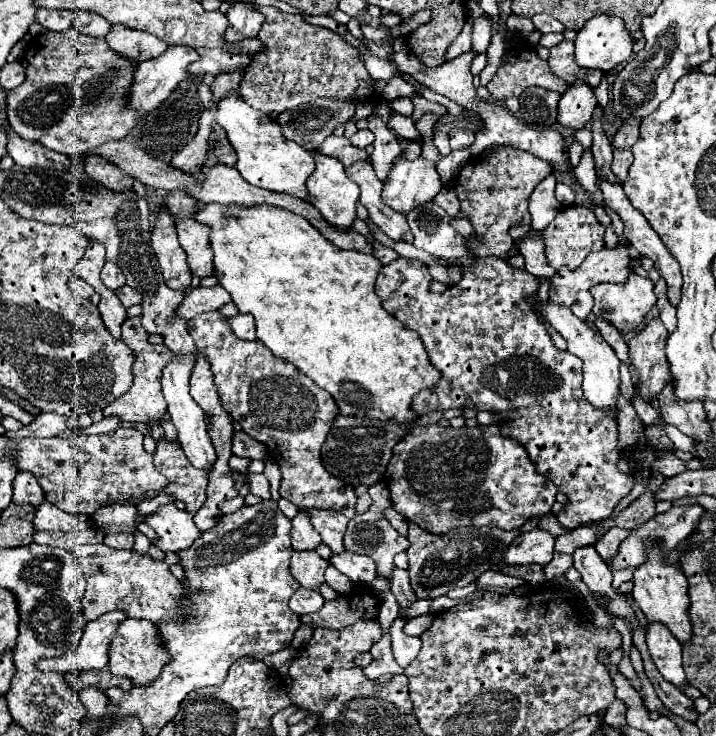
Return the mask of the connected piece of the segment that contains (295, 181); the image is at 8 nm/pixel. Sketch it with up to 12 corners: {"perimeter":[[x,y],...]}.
{"perimeter":[[237,94],[217,122],[253,186],[311,202],[315,160]]}

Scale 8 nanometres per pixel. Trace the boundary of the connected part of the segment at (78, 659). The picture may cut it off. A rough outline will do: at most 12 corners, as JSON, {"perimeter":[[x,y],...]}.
{"perimeter":[[107,612],[87,624],[73,658],[39,660],[39,670],[105,668],[115,628],[125,612]]}

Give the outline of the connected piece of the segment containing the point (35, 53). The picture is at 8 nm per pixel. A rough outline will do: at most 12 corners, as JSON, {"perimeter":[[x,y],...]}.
{"perimeter":[[75,28],[27,44],[15,134],[75,156],[123,140],[137,64]]}

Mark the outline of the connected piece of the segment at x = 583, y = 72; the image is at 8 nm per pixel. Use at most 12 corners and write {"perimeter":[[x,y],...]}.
{"perimeter":[[569,40],[550,49],[548,64],[567,84],[597,88],[603,72],[579,68]]}

